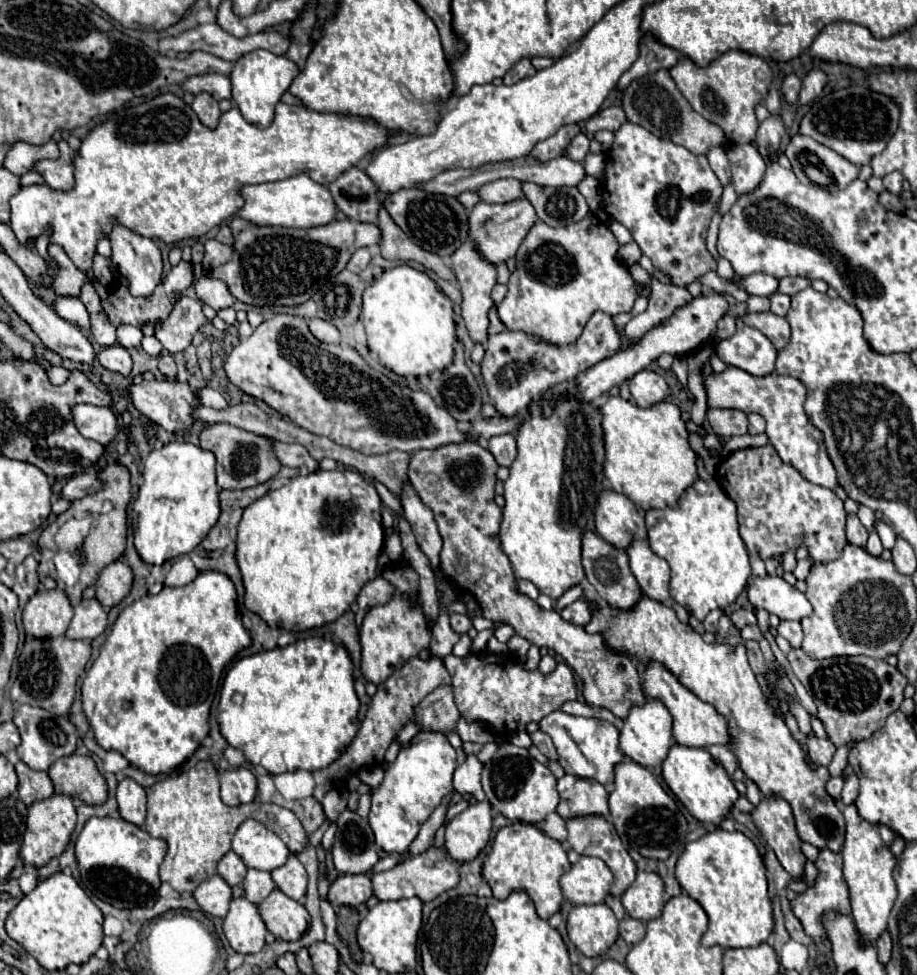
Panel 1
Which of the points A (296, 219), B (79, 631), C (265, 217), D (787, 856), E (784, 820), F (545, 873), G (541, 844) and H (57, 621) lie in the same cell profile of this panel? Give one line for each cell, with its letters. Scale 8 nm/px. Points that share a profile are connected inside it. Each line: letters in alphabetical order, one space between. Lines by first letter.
A C
B
D E
F G
H

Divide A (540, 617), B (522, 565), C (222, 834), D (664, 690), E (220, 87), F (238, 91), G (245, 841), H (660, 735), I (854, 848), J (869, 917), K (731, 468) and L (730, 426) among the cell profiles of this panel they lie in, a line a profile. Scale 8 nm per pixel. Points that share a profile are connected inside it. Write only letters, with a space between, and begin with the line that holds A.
A
B
C
D
E
F
G
H
I J
K
L

